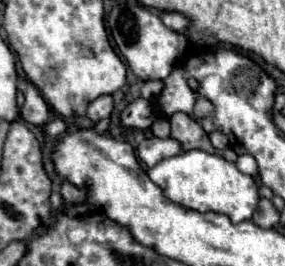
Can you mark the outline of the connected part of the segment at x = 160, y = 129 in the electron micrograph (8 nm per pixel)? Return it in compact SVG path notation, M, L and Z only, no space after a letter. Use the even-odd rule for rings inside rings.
M159 116L151 126L154 136L166 138L170 136L170 122L165 116Z

